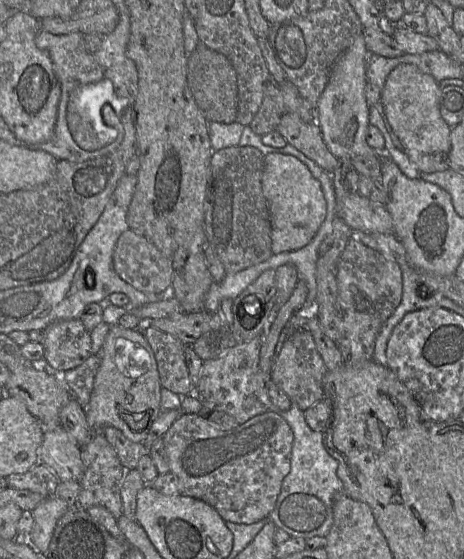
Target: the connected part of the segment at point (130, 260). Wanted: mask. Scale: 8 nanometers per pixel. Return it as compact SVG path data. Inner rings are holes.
M128 229L118 238L113 251L113 267L119 277L145 293L170 292L173 269L170 260L146 237Z

